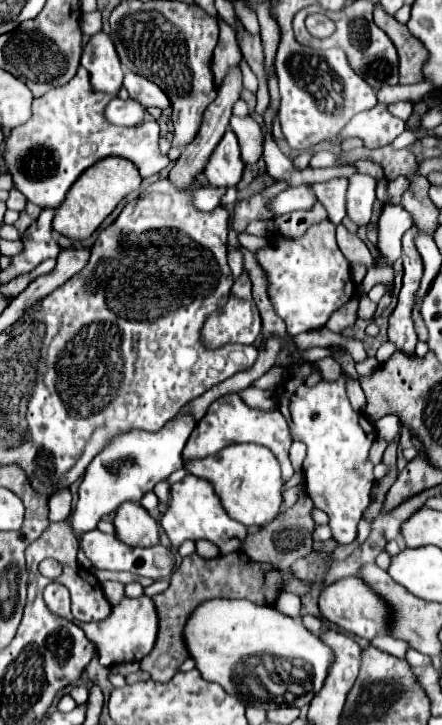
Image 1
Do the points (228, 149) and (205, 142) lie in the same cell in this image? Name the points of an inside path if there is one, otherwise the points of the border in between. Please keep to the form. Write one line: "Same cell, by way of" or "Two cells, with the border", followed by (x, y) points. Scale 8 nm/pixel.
Two cells, with the border (202, 174), (207, 161), (210, 160), (211, 153), (214, 153), (215, 147), (219, 144), (219, 141), (222, 141), (223, 135), (229, 128)

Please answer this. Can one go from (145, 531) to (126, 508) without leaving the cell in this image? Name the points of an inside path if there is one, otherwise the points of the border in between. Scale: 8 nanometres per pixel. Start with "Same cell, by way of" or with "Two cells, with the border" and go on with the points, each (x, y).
Same cell, by way of (133, 521)

